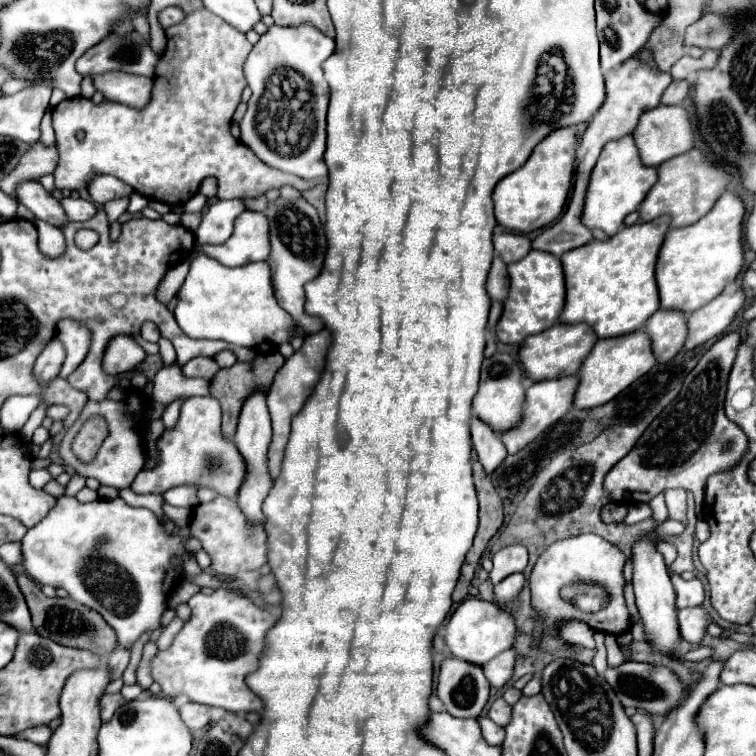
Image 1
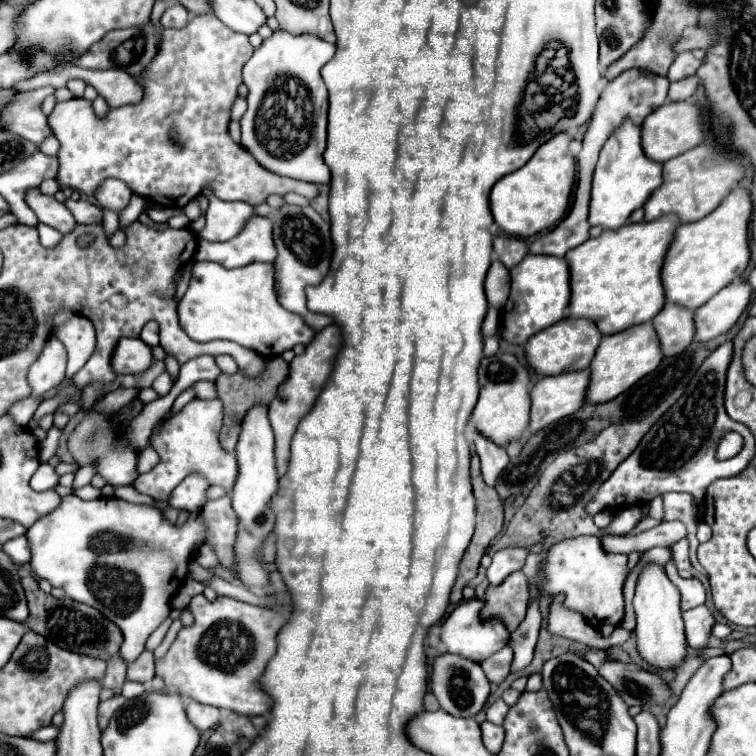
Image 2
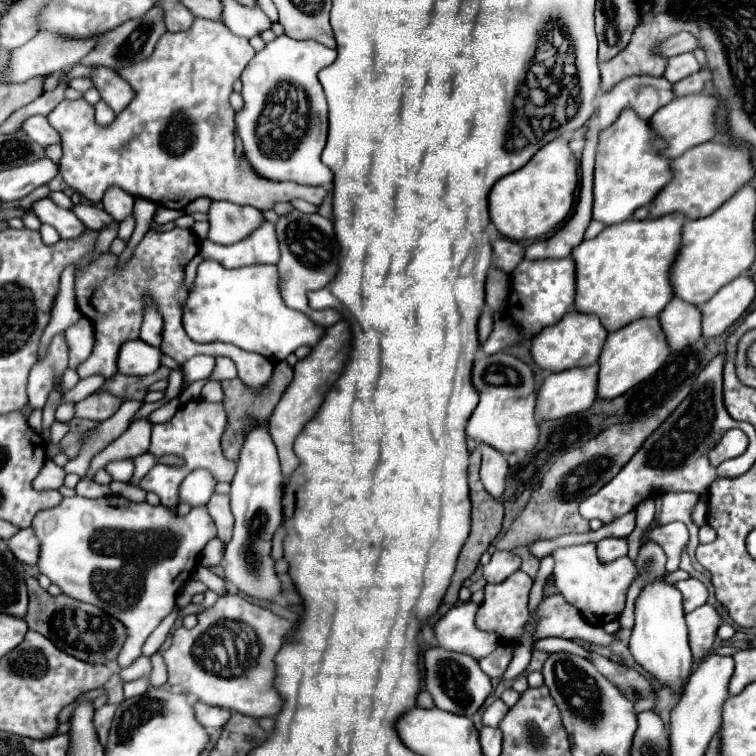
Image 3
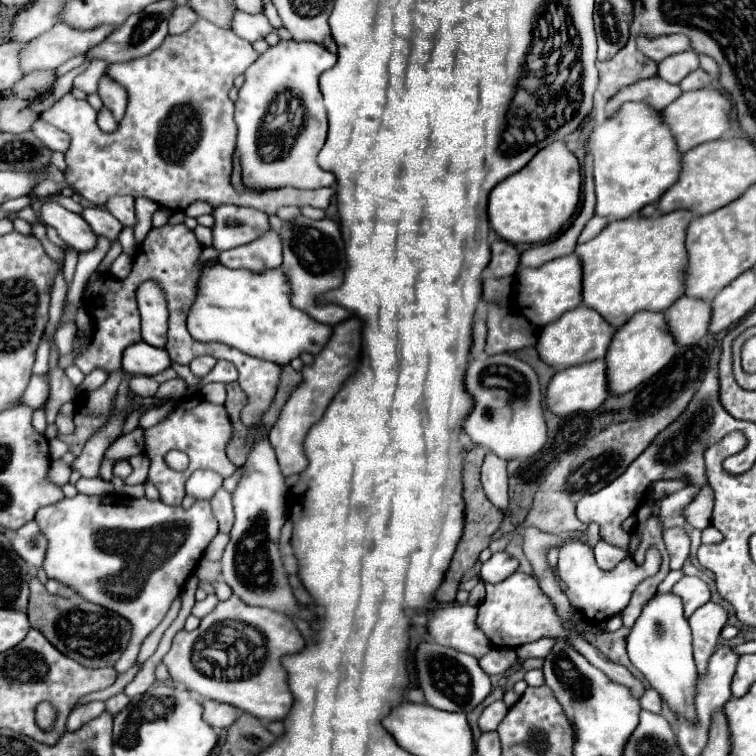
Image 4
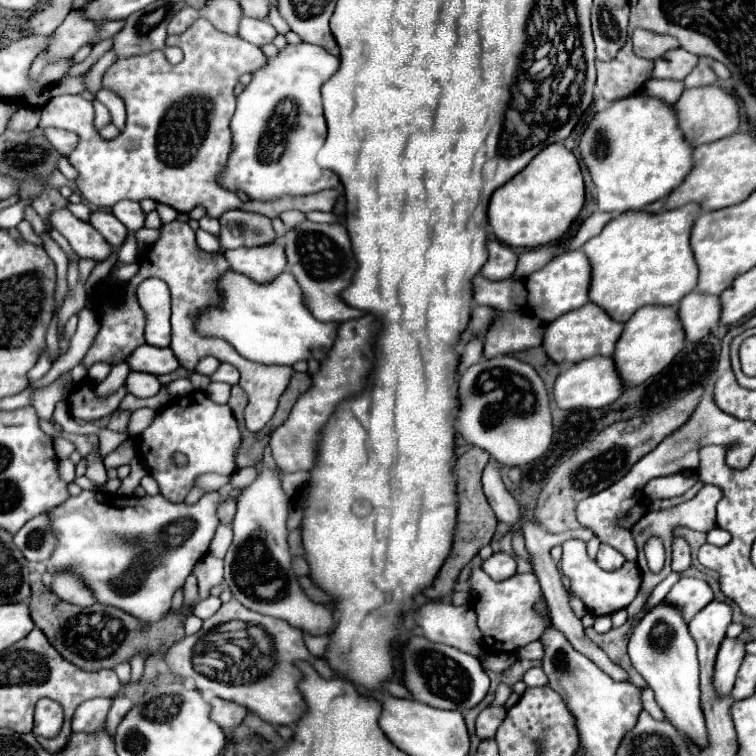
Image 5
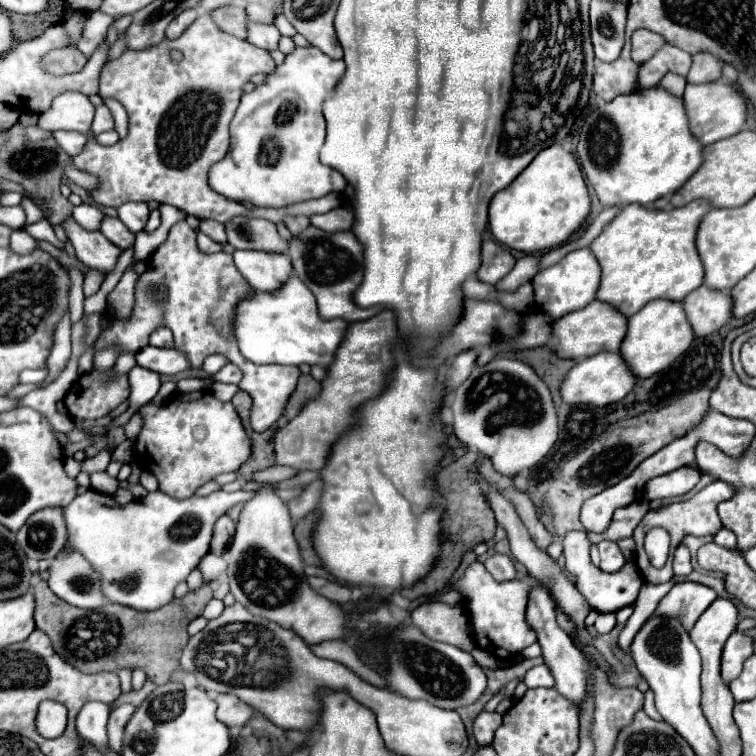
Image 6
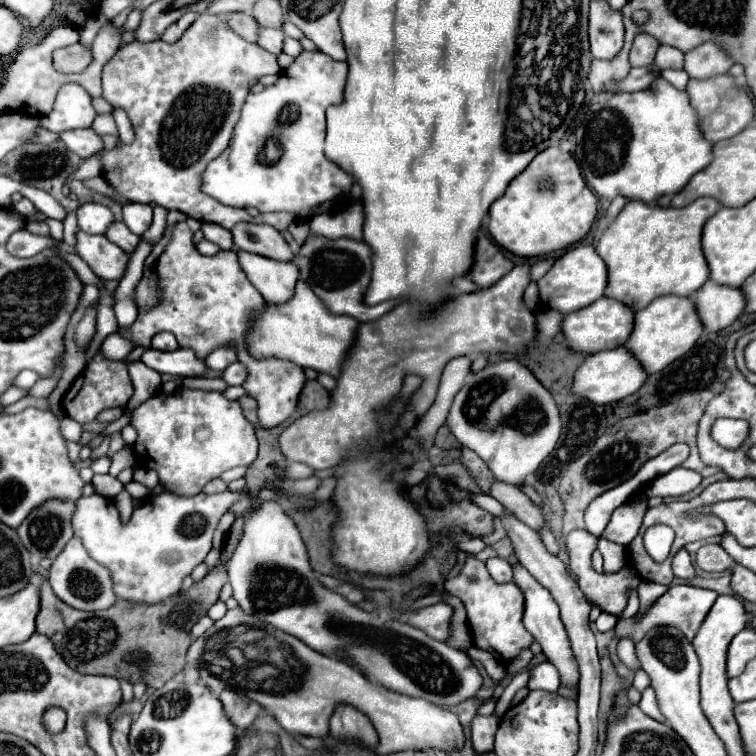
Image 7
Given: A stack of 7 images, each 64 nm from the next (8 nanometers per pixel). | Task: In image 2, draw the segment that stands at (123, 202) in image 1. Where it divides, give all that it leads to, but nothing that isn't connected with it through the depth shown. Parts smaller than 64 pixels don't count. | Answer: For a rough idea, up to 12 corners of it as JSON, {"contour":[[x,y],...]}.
{"contour":[[104,210],[104,232],[110,238],[118,230],[118,214]]}

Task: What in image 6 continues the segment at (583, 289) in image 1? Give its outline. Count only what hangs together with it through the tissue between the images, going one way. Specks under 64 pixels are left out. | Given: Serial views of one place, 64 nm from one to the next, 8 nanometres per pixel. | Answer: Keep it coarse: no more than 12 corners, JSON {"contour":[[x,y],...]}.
{"contour":[[708,200],[622,208],[590,246],[624,316],[704,280]]}

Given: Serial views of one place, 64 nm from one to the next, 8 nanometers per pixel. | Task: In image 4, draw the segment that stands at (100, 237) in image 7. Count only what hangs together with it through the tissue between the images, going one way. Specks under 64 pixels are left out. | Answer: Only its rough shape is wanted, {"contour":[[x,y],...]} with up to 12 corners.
{"contour":[[58,202],[42,206],[40,220],[58,230],[76,252],[96,248],[88,222]]}

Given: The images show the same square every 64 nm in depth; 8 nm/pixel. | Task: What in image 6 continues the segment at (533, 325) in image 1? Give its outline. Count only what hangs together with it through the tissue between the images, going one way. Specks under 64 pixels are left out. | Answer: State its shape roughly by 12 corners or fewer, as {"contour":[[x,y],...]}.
{"contour":[[568,252],[532,280],[536,306],[560,318],[596,300],[600,264]]}

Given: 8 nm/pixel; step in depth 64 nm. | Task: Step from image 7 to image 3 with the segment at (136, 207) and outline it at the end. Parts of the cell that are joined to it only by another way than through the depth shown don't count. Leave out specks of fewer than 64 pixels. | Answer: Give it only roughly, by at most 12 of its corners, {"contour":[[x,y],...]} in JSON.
{"contour":[[110,188],[102,206],[122,222],[132,214],[134,196]]}

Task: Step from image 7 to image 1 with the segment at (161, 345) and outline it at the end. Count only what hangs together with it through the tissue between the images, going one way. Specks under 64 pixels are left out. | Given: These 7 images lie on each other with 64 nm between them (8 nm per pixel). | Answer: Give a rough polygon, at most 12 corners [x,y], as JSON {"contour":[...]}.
{"contour":[[152,322],[142,324],[140,334],[148,342],[158,342],[160,332]]}

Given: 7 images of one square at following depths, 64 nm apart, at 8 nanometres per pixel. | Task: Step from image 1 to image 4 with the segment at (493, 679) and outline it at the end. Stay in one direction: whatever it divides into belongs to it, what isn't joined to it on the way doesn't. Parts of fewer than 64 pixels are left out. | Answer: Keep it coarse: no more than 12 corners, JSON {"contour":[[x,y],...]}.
{"contour":[[494,648],[480,658],[486,674],[504,674],[518,657],[513,648]]}

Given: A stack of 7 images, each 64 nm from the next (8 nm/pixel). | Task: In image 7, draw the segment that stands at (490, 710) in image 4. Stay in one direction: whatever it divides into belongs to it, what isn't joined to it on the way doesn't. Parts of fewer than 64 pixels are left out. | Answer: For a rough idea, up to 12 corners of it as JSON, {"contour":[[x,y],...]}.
{"contour":[[476,715],[472,748],[476,754],[494,750],[499,718]]}

